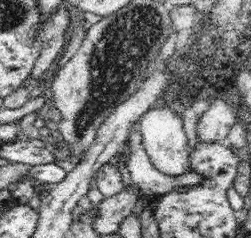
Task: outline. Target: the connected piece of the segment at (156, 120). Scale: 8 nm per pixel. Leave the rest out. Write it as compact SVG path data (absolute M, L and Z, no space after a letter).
M154 106L147 110L139 119L137 127L134 127L139 134L146 149L146 153L161 173L169 177L179 177L189 173L191 169L189 143L185 130L183 130L183 120L168 107L158 108Z

